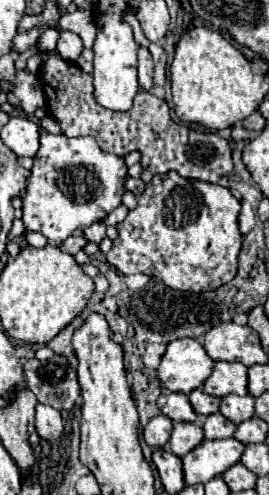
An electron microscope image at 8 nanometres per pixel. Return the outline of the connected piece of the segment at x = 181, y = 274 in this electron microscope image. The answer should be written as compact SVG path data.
M177 172L157 174L147 184L145 192L137 198L139 204L127 214L127 218L117 224L119 238L113 242L113 248L105 254L107 262L115 266L121 274L149 274L157 276L169 288L185 292L205 292L215 290L237 274L237 256L241 250L243 234L239 232L237 216L241 212L241 202L219 184L209 184L201 180L181 178Z

